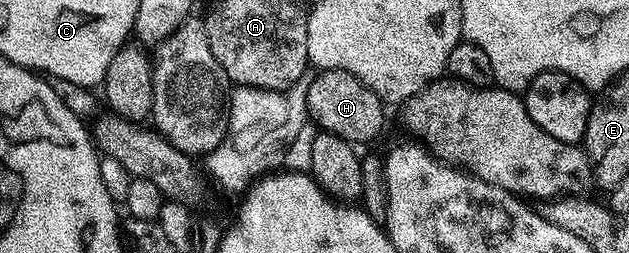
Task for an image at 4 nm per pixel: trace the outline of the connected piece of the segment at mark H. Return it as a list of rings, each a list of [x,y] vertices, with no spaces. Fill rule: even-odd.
[[[323,70],[315,73],[306,90],[304,106],[319,131],[335,134],[352,144],[370,142],[382,130],[382,99],[377,98],[359,78],[347,70]]]

